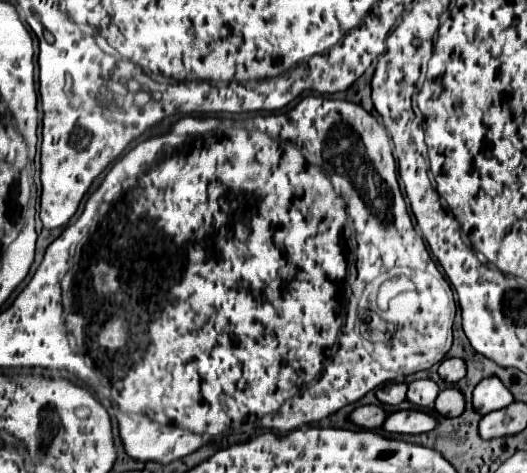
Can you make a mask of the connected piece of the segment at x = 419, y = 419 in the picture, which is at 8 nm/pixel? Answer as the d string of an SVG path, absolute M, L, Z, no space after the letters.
M405 409L395 411L387 417L383 423L383 429L389 433L401 433L401 435L413 435L413 433L427 433L437 427L437 419L425 411L417 409Z

